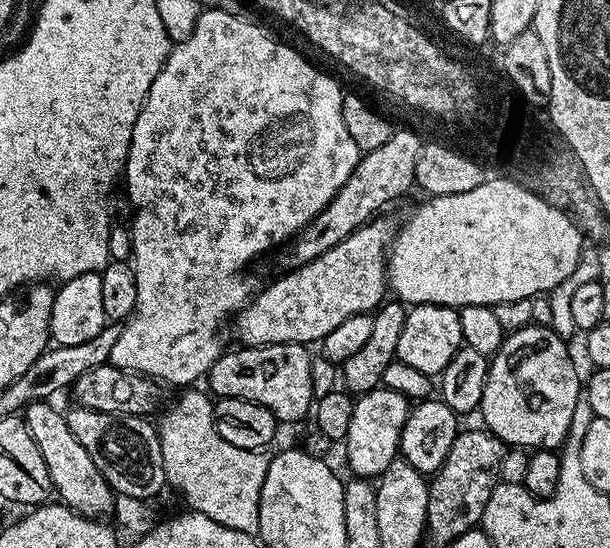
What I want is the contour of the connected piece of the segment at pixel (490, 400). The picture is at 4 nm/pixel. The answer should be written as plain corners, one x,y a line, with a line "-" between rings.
531,323
507,332
502,345
489,358
481,424
507,446
557,450
565,441
580,396
578,369
566,345
549,324

